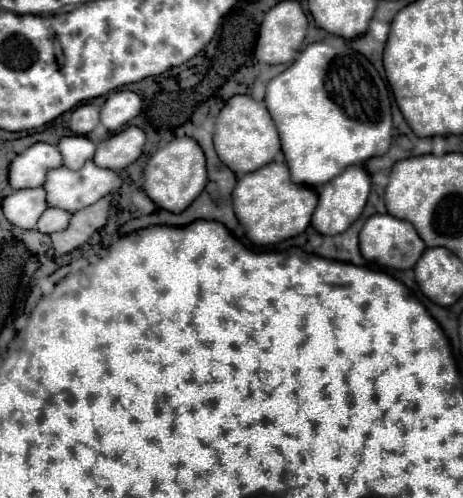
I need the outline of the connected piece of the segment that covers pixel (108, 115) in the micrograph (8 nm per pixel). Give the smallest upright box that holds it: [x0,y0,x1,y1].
[100,90,142,132]

